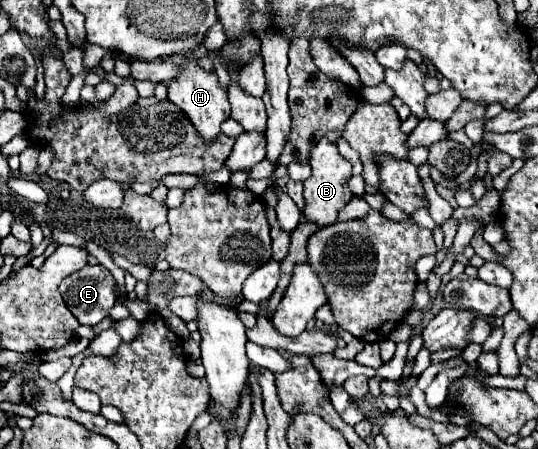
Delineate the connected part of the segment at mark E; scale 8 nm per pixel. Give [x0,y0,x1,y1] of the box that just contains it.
[58,265,116,327]

